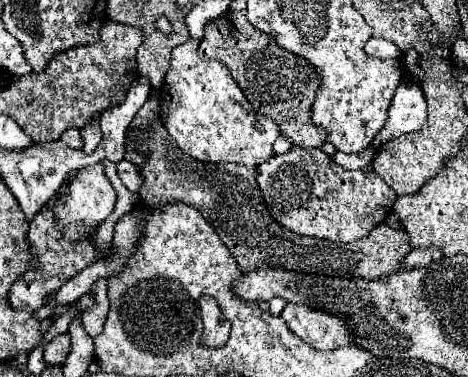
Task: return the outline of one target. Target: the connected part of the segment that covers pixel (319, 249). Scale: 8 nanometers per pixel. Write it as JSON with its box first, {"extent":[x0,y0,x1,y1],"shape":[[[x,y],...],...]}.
{"extent":[126,119,412,279],"shape":[[[154,119],[146,129],[140,129],[134,133],[134,129],[130,133],[126,133],[128,143],[134,143],[134,149],[142,153],[144,163],[138,167],[140,175],[144,179],[142,187],[140,187],[140,197],[142,203],[148,209],[160,209],[172,203],[186,203],[190,207],[196,207],[200,211],[200,215],[214,227],[214,231],[220,235],[222,243],[226,247],[230,247],[234,259],[240,263],[240,267],[244,267],[246,271],[256,271],[262,265],[266,267],[276,267],[276,269],[286,269],[286,271],[298,271],[298,273],[322,273],[322,275],[332,275],[332,277],[364,277],[364,279],[380,279],[392,271],[402,269],[402,259],[408,251],[412,251],[410,243],[408,243],[408,233],[398,229],[392,231],[392,227],[380,223],[376,225],[364,239],[352,241],[352,243],[332,243],[326,239],[314,239],[314,237],[304,237],[298,235],[286,227],[282,227],[268,211],[262,191],[256,183],[256,175],[258,175],[258,167],[256,165],[242,165],[242,163],[204,163],[198,161],[186,153],[180,151],[180,147],[174,143],[174,139],[168,135],[168,131],[164,129],[164,125],[160,123],[160,119]]]}

